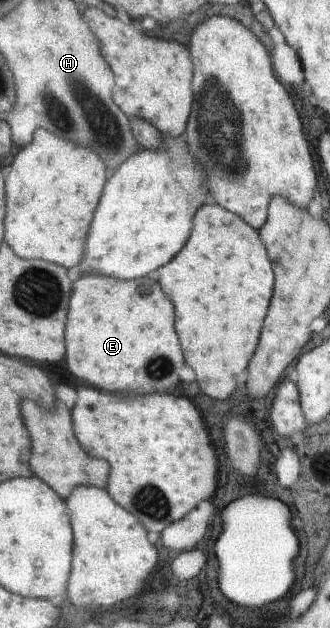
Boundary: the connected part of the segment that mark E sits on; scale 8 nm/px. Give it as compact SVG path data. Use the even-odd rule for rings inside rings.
M73 273L64 362L78 380L84 380L90 387L100 388L106 393L143 395L172 390L180 380L178 372L184 364L184 358L174 330L174 306L170 298L164 296L155 277L126 280L98 273Z

